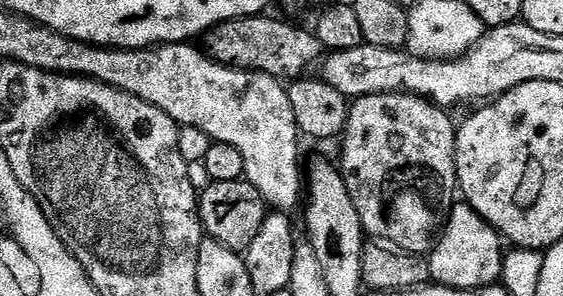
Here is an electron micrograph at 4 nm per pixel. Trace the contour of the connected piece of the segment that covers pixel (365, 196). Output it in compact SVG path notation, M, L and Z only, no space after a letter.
M381 92L358 97L350 105L347 114L347 125L343 127L341 143L343 143L343 164L341 171L343 181L349 190L349 198L353 198L353 206L363 223L363 231L368 237L379 242L386 242L394 246L400 252L412 252L415 256L427 256L430 253L437 237L442 233L444 224L447 223L447 213L453 207L453 201L457 196L457 181L455 179L455 133L456 121L451 121L452 113L446 108L441 108L431 101L414 96L412 92Z

